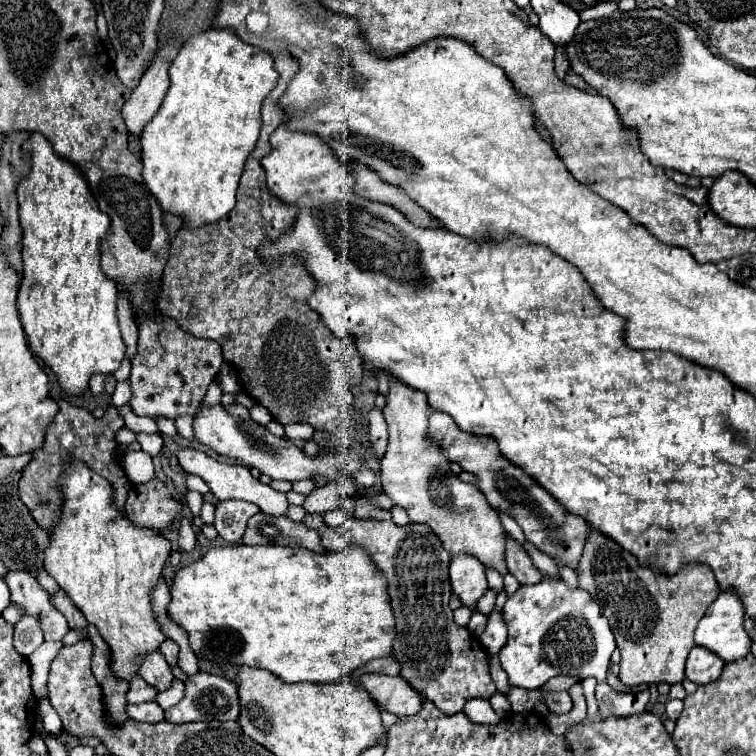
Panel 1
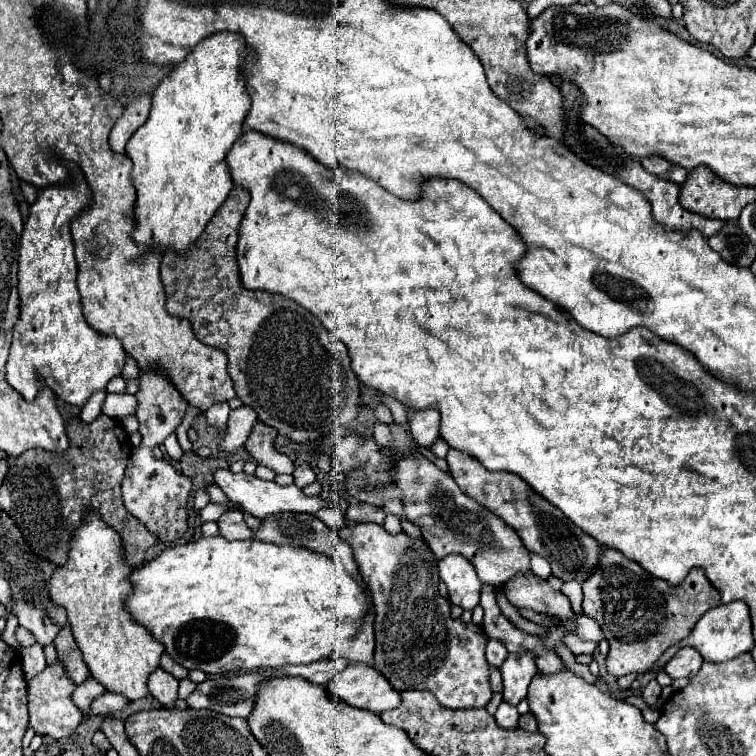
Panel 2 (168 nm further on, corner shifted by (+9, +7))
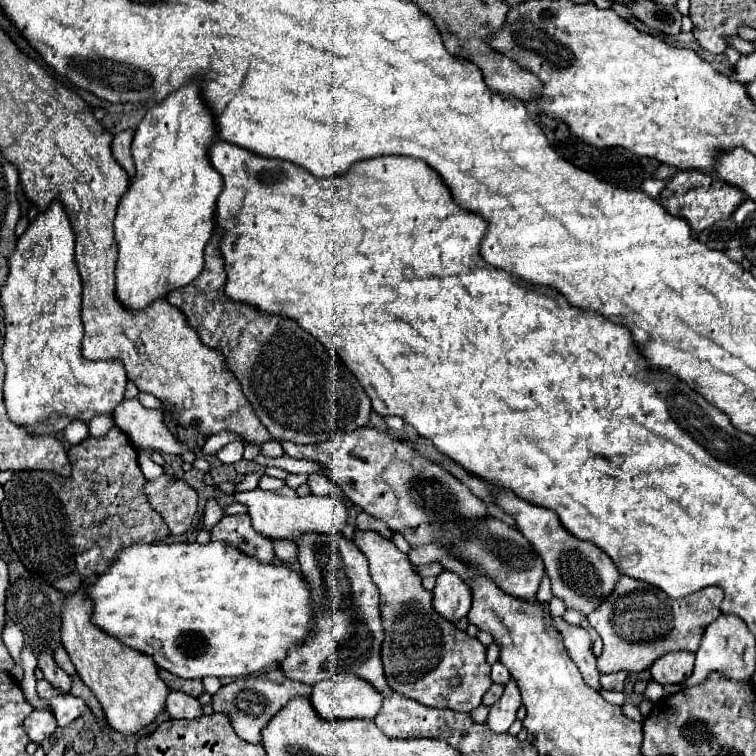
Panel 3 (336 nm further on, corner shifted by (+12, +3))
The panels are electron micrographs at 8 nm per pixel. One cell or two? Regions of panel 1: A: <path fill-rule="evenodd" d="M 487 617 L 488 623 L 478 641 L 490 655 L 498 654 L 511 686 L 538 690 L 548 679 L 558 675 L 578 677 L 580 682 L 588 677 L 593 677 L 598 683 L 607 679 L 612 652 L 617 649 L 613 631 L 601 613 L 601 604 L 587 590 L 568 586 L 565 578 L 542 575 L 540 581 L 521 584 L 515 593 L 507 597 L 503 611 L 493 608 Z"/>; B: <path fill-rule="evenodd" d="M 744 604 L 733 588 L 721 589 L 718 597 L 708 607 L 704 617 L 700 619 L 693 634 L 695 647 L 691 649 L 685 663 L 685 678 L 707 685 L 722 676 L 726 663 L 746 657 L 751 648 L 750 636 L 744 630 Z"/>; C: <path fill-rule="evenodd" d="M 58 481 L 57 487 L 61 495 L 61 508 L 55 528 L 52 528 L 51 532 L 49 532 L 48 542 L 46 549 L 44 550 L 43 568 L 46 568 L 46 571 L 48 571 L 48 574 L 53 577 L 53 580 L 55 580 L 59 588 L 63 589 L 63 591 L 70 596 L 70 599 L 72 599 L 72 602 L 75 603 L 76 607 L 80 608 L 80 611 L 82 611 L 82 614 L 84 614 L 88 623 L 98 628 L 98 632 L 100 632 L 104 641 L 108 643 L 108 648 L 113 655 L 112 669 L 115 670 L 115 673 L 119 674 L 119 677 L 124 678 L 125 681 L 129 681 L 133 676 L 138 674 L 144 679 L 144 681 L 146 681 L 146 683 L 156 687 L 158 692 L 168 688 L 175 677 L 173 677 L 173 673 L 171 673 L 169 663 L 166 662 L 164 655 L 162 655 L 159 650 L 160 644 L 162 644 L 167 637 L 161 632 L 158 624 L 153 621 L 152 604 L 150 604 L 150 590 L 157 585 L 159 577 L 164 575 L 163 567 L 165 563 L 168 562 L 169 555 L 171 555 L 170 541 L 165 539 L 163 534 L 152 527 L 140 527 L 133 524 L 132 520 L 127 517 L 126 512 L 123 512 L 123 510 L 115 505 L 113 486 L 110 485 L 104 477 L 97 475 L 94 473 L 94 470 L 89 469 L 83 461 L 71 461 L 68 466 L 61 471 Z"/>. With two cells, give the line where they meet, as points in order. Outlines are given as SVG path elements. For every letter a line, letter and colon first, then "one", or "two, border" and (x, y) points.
A: two, border (503, 611), (502, 616), (506, 625), (506, 639), (497, 653)
B: two, border (695, 645), (699, 644), (709, 648), (725, 663)
C: two, border (158, 650), (153, 649), (146, 652), (138, 659), (137, 673)

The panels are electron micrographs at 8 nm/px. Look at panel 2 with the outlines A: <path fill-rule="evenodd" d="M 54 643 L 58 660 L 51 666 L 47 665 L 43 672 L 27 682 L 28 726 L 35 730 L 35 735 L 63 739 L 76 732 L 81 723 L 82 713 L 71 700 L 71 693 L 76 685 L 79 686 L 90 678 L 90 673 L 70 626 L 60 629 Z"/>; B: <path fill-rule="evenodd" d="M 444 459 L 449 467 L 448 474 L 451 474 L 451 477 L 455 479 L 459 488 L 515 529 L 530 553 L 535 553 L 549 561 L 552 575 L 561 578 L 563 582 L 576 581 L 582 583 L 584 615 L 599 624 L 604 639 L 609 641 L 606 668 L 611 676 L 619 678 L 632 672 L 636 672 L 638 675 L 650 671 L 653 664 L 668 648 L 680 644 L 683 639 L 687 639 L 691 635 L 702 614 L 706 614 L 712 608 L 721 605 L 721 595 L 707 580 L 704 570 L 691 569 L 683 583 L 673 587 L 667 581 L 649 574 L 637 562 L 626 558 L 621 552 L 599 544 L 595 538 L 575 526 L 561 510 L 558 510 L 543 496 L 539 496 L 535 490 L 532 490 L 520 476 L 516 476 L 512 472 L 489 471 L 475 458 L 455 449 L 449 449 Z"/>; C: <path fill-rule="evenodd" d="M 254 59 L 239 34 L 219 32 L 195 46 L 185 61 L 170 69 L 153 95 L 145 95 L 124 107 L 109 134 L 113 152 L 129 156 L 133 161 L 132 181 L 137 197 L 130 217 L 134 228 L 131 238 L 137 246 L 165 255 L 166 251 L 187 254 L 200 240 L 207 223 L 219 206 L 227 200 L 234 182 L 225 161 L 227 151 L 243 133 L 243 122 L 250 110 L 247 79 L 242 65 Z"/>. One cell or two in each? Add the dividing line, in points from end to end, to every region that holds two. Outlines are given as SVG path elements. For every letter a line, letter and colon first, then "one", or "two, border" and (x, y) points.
A: two, border (58, 660), (66, 677), (75, 685)
B: two, border (604, 547), (598, 565), (582, 583)
C: two, border (151, 96), (149, 98), (150, 105), (146, 119), (126, 141), (126, 154)

